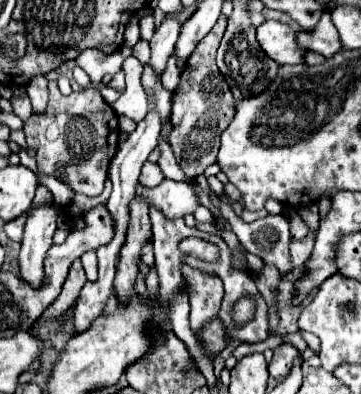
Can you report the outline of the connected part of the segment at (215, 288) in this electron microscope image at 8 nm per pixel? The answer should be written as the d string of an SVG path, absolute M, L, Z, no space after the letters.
M182 264L182 274L192 286L190 294L190 326L198 332L206 322L212 322L218 316L220 302L224 296L222 280L218 276L210 276L206 272L198 272L196 268Z

